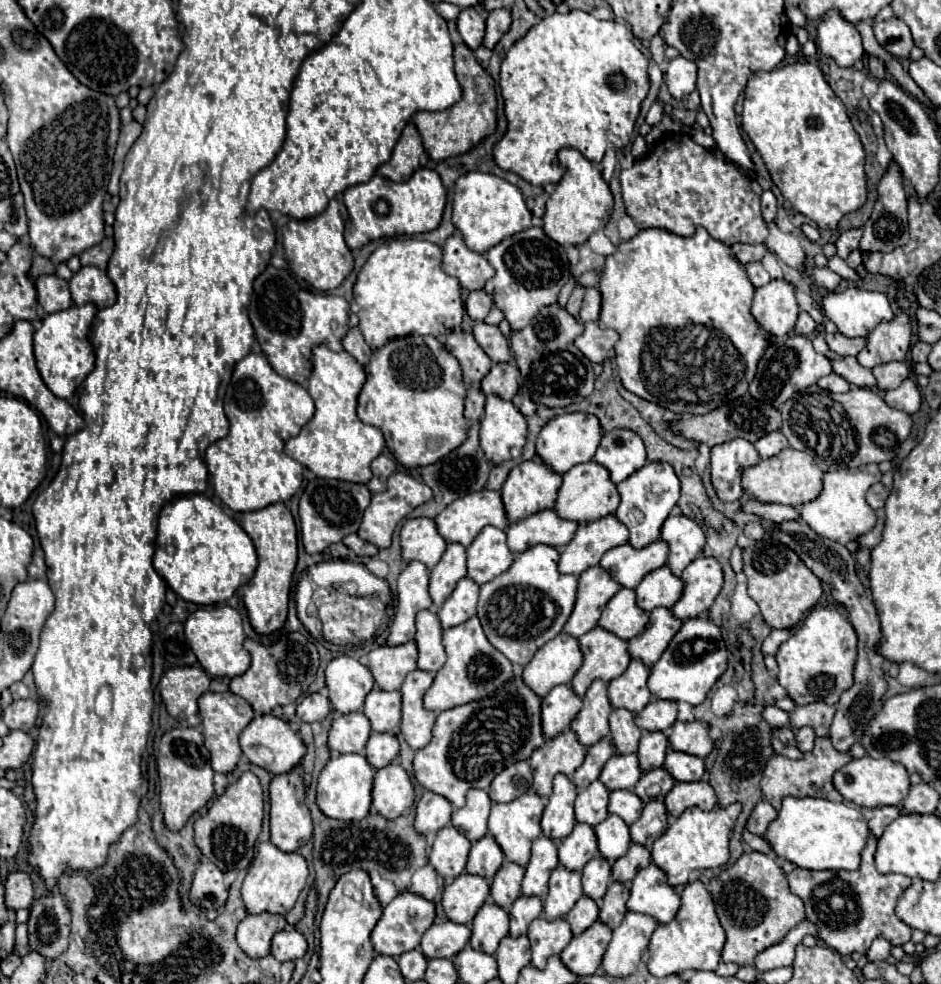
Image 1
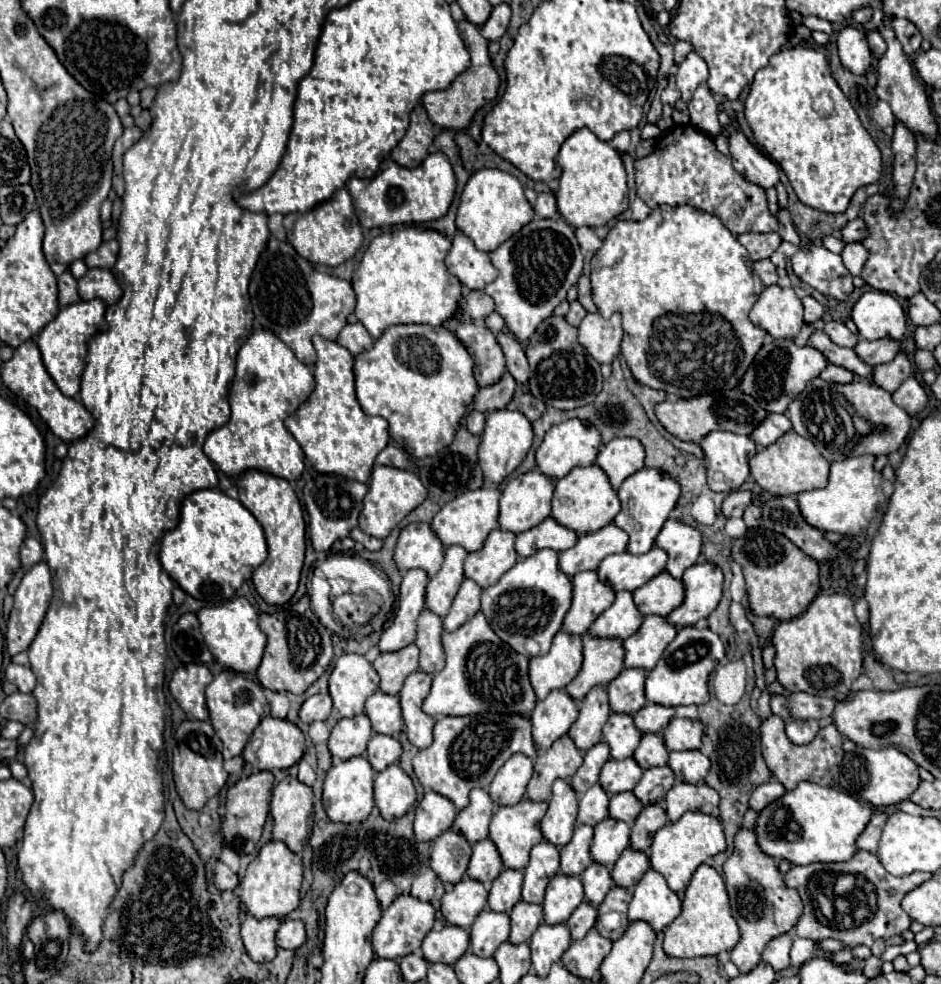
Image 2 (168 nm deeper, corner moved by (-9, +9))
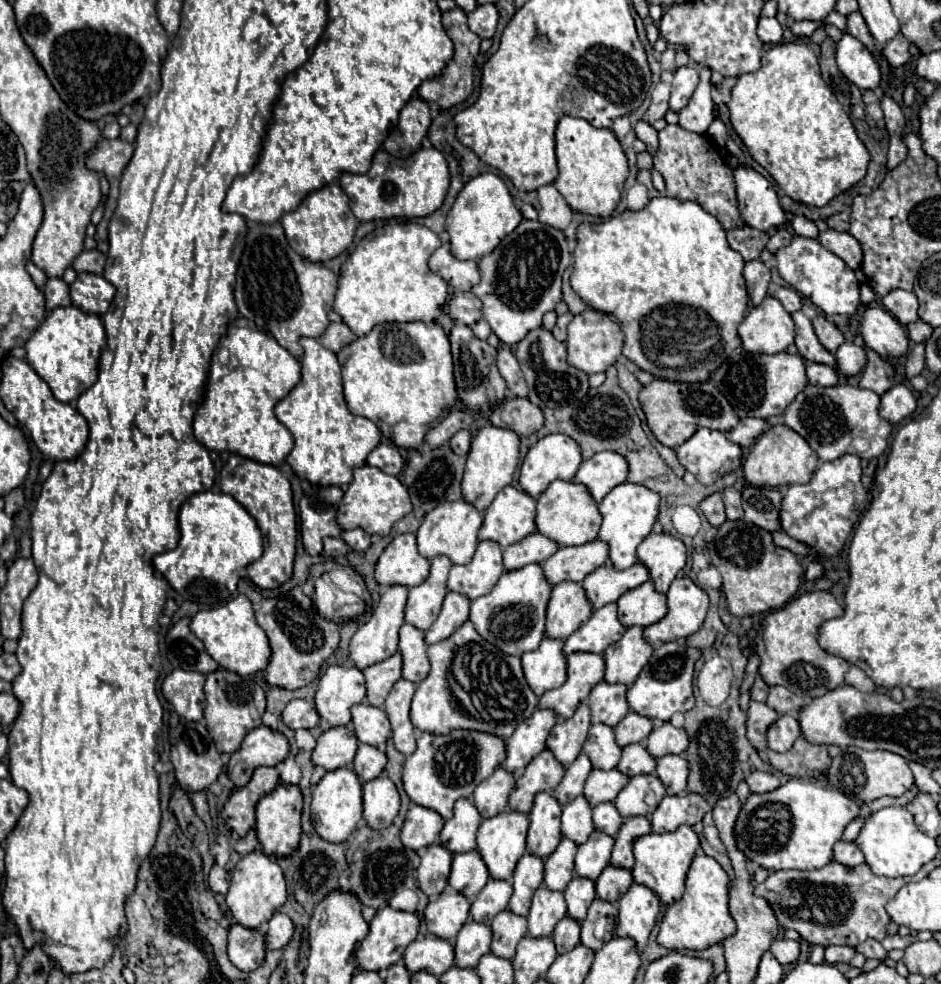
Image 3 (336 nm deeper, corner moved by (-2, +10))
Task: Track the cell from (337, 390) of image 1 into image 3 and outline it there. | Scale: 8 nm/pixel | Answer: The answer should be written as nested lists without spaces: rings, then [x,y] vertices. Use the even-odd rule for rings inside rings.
[[[302,338],[300,346],[304,348],[300,382],[274,408],[276,418],[294,436],[294,448],[286,462],[310,484],[344,488],[352,482],[354,468],[364,466],[368,454],[380,444],[380,430],[368,418],[350,414],[342,394],[342,376],[336,354],[314,338]]]

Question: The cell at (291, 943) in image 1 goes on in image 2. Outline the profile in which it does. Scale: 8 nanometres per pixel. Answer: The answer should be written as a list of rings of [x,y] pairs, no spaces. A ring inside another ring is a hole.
[[[285,919],[277,931],[277,945],[283,949],[299,949],[307,939],[307,931],[303,921],[299,919]]]

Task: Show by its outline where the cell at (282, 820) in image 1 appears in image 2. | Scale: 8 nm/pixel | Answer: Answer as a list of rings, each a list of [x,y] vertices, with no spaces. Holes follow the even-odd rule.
[[[289,775],[279,781],[271,797],[273,839],[283,841],[293,853],[301,853],[311,837],[313,825],[313,791],[297,777]]]

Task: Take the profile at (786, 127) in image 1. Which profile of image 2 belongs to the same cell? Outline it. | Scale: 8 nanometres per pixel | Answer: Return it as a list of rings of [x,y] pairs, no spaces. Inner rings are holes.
[[[791,47],[775,53],[769,65],[755,73],[749,97],[745,99],[745,119],[753,129],[755,141],[771,159],[779,161],[803,205],[825,213],[845,213],[853,193],[859,187],[875,183],[881,175],[881,153],[877,145],[861,125],[853,105],[843,97],[837,81],[831,77],[825,55],[815,49]]]

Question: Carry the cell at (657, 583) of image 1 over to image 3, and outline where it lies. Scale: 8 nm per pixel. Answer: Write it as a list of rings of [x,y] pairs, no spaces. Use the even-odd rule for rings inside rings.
[[[650,580],[620,596],[616,606],[618,606],[618,618],[626,628],[630,626],[646,628],[648,624],[662,620],[668,610],[666,596],[658,594]]]

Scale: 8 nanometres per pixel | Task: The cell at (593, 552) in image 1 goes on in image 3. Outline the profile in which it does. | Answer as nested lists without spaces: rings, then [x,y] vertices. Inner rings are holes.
[[[594,540],[582,546],[558,548],[556,554],[552,554],[542,564],[542,572],[550,586],[556,586],[564,580],[582,582],[590,572],[600,568],[606,560],[608,560],[608,546],[600,540]]]

